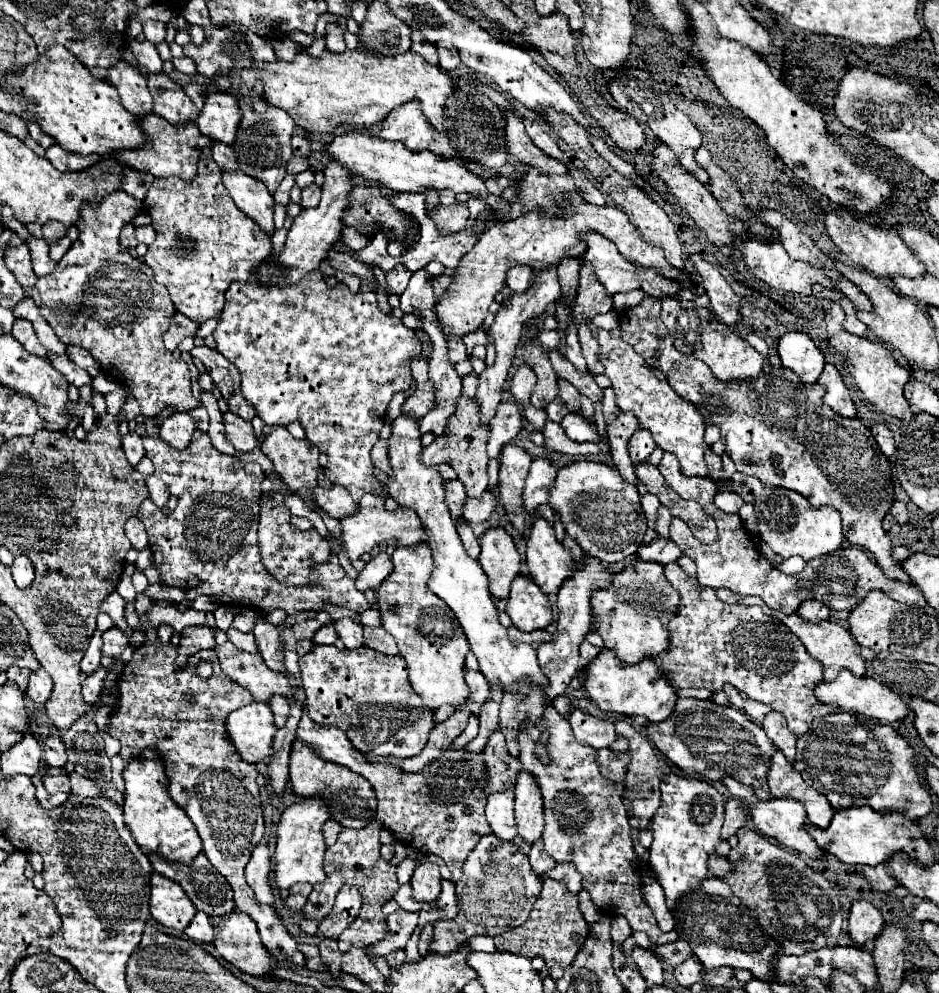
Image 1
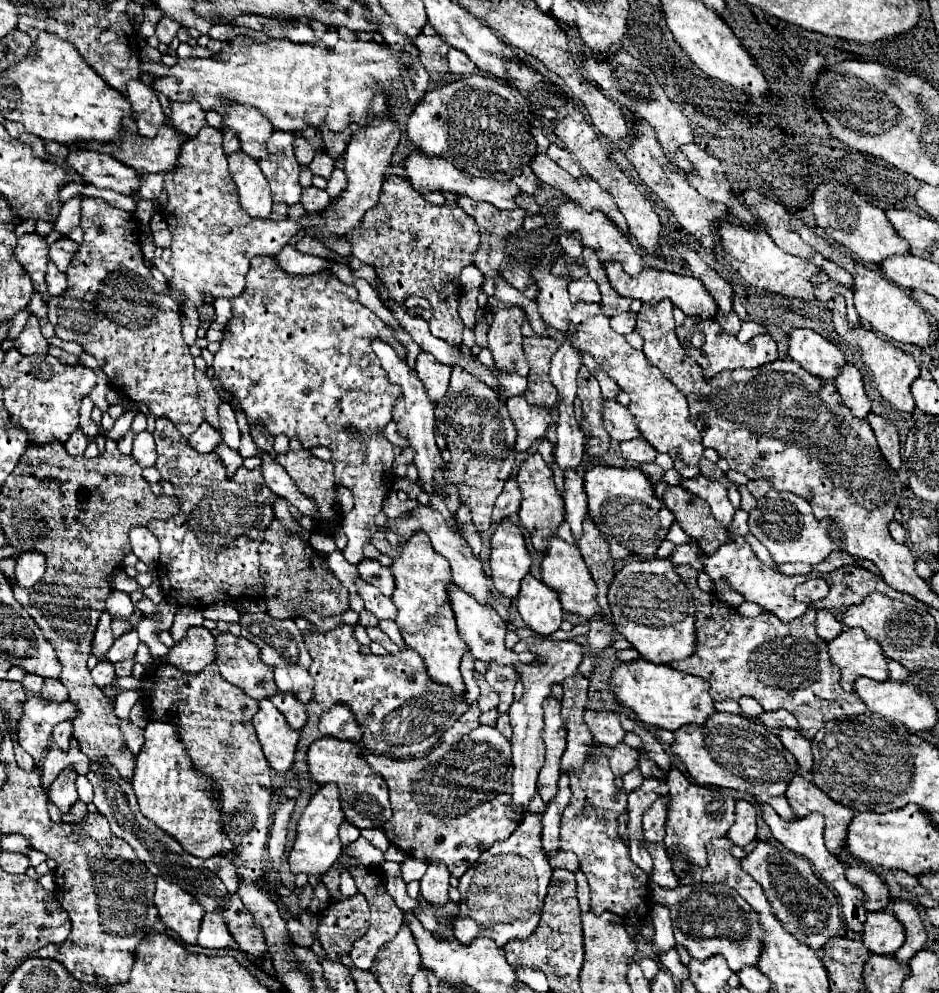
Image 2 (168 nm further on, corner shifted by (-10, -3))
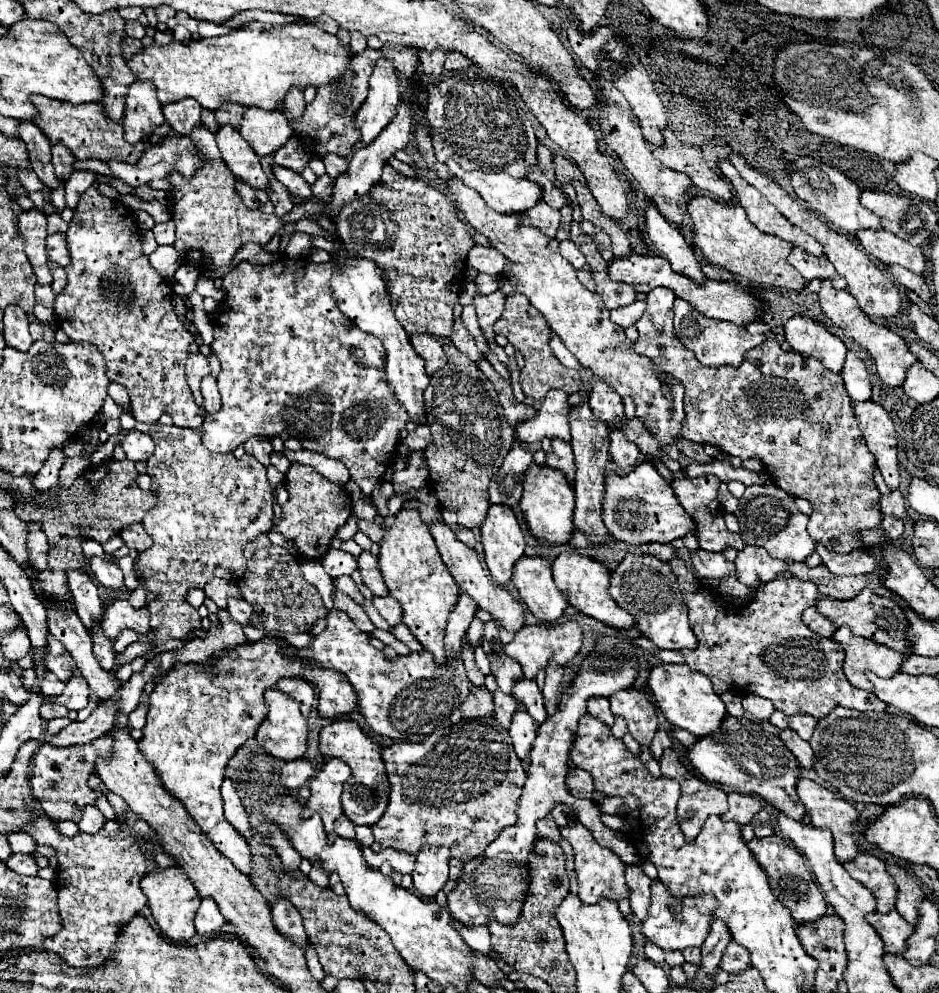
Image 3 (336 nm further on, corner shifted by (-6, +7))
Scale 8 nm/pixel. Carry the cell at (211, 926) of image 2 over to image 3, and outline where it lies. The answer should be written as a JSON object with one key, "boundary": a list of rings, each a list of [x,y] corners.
{"boundary":[[[211,898],[201,900],[201,906],[197,910],[195,916],[195,928],[199,936],[211,936],[215,934],[221,926],[225,924],[223,914],[219,912],[219,908],[215,906],[215,902],[211,902]]]}

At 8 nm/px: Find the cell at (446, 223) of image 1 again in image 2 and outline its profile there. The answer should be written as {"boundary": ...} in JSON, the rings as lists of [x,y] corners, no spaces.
{"boundary":[[[389,176],[383,182],[379,204],[375,204],[375,208],[371,208],[367,216],[363,216],[359,228],[355,228],[355,232],[351,232],[351,236],[345,236],[345,238],[351,244],[351,254],[359,258],[361,262],[375,268],[377,278],[389,290],[389,296],[399,306],[403,306],[405,300],[415,294],[427,298],[432,306],[433,314],[429,320],[431,334],[435,338],[445,340],[451,346],[461,344],[461,330],[465,324],[459,316],[459,290],[461,290],[459,276],[465,266],[473,264],[475,252],[479,248],[479,228],[475,218],[465,214],[457,204],[443,204],[443,206],[429,204],[423,200],[419,192],[411,188],[409,180],[401,176]]]}

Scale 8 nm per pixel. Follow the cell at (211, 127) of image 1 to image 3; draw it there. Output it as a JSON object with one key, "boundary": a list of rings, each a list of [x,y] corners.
{"boundary":[[[257,106],[245,108],[239,132],[257,156],[273,154],[293,136],[293,130],[289,128],[289,122],[283,112],[269,112]]]}

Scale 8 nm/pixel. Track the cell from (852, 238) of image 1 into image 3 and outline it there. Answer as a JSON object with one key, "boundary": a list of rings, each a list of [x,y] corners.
{"boundary":[[[799,156],[793,160],[793,164],[795,168],[791,172],[791,186],[795,194],[801,200],[805,200],[815,212],[819,212],[827,224],[843,230],[849,236],[855,236],[859,230],[881,230],[881,220],[867,208],[863,208],[859,202],[861,188],[853,180],[849,180],[843,172],[811,156]]]}

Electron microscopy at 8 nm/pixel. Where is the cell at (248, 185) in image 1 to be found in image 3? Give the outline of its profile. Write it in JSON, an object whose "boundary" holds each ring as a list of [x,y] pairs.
{"boundary":[[[223,126],[217,130],[215,136],[217,136],[221,156],[229,166],[229,170],[235,174],[235,178],[243,180],[253,190],[265,190],[267,176],[259,164],[259,156],[241,138],[241,134],[231,126]]]}

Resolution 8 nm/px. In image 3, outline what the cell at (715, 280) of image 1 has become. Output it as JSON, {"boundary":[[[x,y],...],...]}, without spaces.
{"boundary":[[[655,206],[647,208],[645,216],[647,216],[645,228],[649,240],[671,262],[673,270],[685,274],[697,284],[703,284],[705,274],[701,270],[701,262],[693,254],[693,248],[687,244],[683,234],[675,226],[671,226],[671,222],[667,222]]]}

